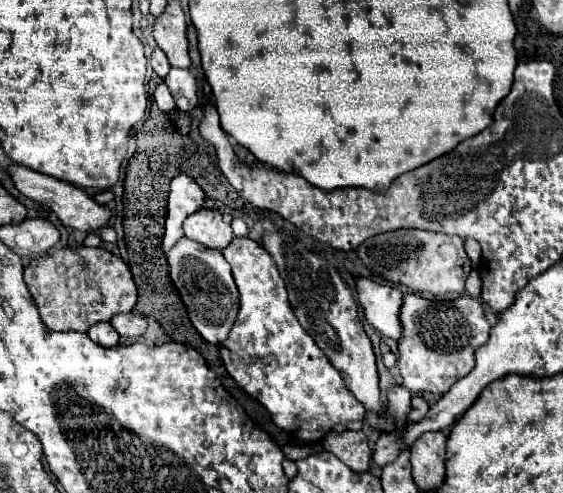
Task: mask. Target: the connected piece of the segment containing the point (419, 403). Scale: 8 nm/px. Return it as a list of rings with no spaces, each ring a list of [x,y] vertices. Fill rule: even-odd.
[[[412,396],[412,410],[410,410],[408,420],[410,420],[410,422],[422,420],[428,410],[430,410],[430,406],[428,406],[428,402],[426,402],[422,396]]]

